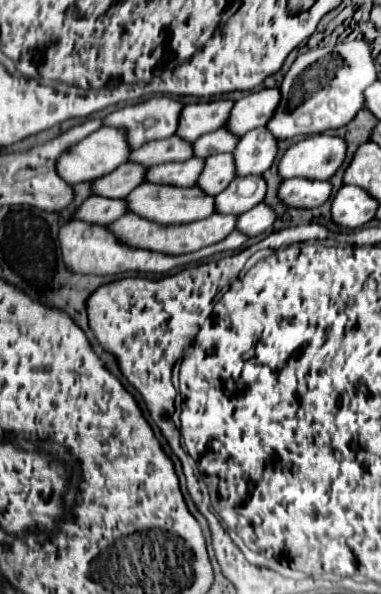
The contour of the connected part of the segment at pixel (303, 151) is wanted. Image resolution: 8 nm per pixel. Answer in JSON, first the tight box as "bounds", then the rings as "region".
{"bounds":[276,135,346,181],"region":[[[312,135],[290,145],[282,153],[276,171],[282,179],[302,177],[326,181],[338,171],[344,157],[346,143],[340,137]]]}

